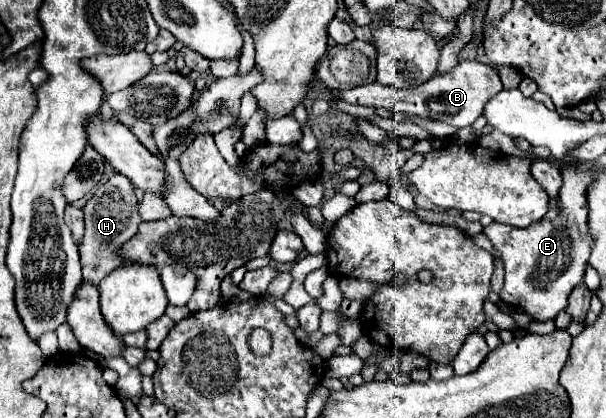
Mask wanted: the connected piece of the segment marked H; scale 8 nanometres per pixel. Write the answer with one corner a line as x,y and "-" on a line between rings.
116,173
94,191
92,199
84,205
82,211
84,211
84,225
86,225
84,237
78,243
82,277
84,281
98,285
116,267
126,263
122,261
122,255
118,253
118,249
136,235
136,229
142,223
140,213
138,213
138,199
134,193
134,185
124,175

